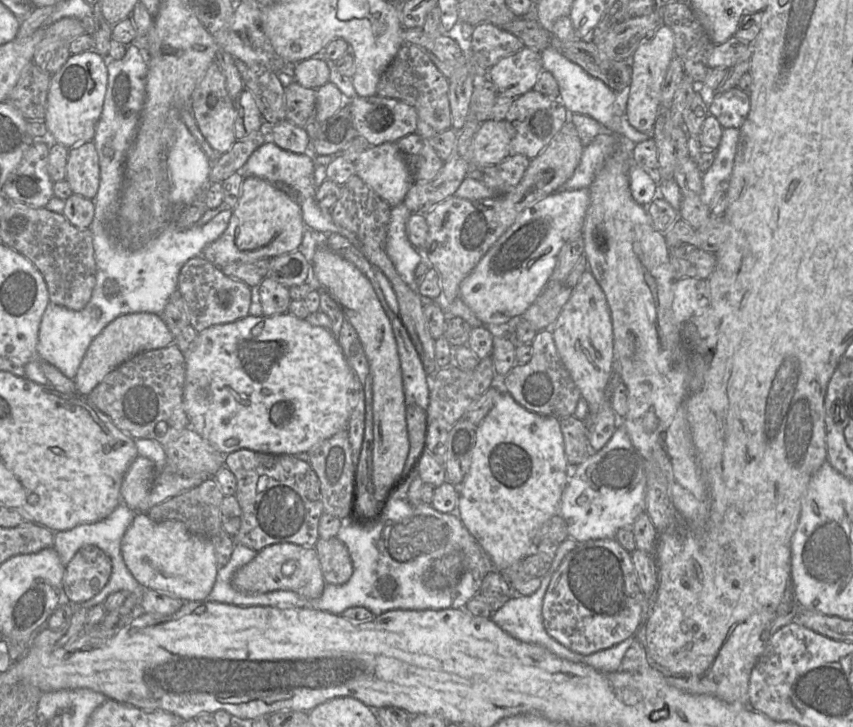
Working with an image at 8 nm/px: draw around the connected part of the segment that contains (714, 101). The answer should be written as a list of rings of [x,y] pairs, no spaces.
[[[734,87],[723,93],[700,93],[708,105],[709,114],[718,120],[723,129],[740,129],[750,111],[750,98],[744,91]]]

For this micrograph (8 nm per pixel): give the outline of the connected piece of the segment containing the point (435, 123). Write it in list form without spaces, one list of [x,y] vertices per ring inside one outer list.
[[[404,44],[382,73],[376,88],[381,97],[395,98],[413,106],[417,112],[415,133],[430,137],[452,127],[449,79],[437,68],[427,52],[416,44]]]

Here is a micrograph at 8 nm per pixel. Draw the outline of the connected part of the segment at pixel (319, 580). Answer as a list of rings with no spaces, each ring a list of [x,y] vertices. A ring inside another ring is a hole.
[[[277,543],[263,548],[254,559],[239,568],[232,577],[232,586],[243,593],[290,590],[307,599],[320,597],[325,584],[315,548],[293,543]]]

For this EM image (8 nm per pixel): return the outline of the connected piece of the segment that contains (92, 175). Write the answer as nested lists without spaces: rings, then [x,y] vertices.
[[[93,141],[69,149],[65,180],[74,194],[93,200],[100,184],[99,156]]]

